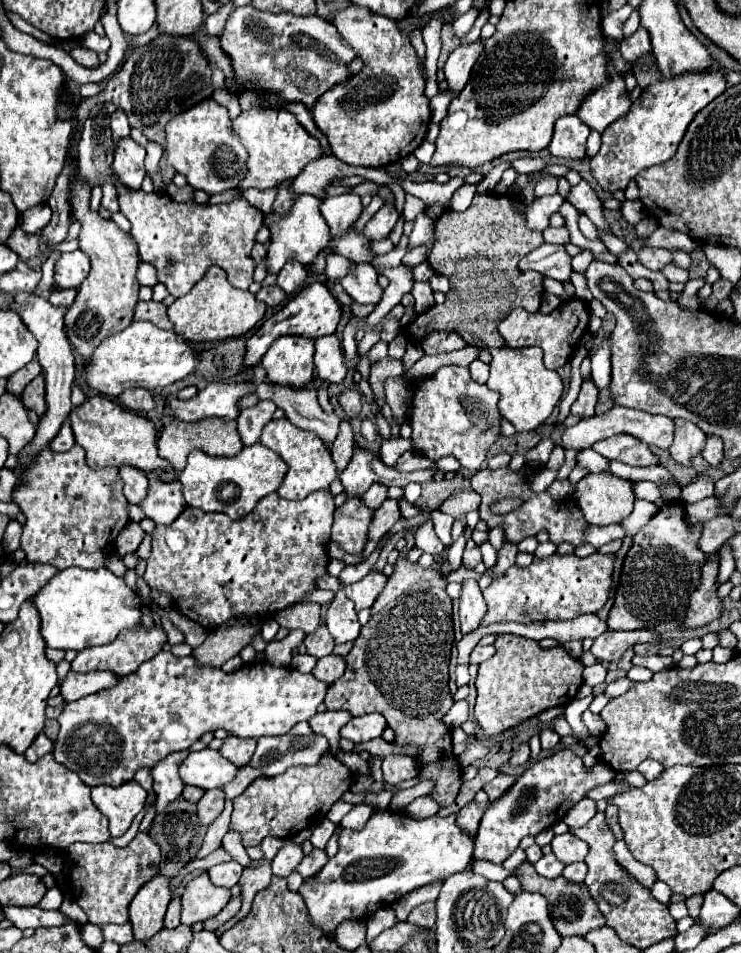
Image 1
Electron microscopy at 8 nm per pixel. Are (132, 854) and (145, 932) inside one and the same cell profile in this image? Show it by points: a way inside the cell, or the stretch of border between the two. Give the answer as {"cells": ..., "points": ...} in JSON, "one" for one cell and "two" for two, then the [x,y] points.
{"cells":"two","points":[[129,921],[129,906],[133,898],[135,898],[144,883],[147,883],[153,876],[159,873]]}

